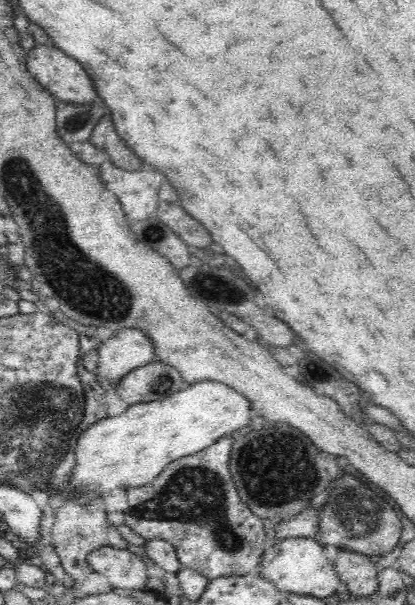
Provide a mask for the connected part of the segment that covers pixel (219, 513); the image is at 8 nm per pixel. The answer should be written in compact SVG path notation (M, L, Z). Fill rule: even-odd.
M229 436L221 437L203 452L172 461L155 481L127 488L129 509L124 513L126 524L145 540L169 542L183 566L210 580L251 574L266 548L263 520L239 497L235 483L231 481L227 465L231 443L233 439ZM201 465L215 473L213 481L205 481L205 475L199 469Z

